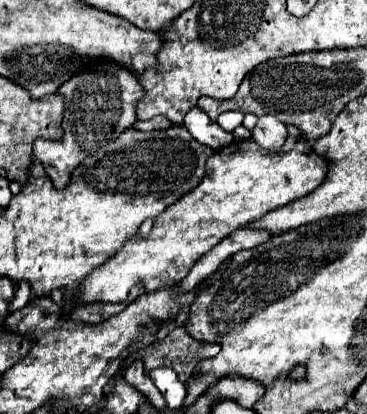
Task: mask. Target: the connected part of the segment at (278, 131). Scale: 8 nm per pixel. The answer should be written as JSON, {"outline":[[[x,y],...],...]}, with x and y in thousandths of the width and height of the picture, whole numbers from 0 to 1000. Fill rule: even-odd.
{"outline":[[[719,280],[719,285],[703,285],[703,300],[698,309],[687,314],[687,333],[725,362],[736,367],[757,367],[774,348],[785,329],[785,314],[774,300],[763,300],[752,285],[741,280]]]}

